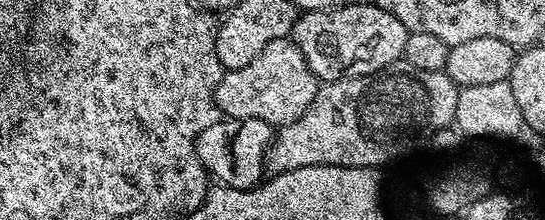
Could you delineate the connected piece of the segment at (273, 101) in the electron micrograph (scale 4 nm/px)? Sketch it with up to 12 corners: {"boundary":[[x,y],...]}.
{"boundary":[[286,38],[223,73],[227,119],[295,122],[320,85]]}

